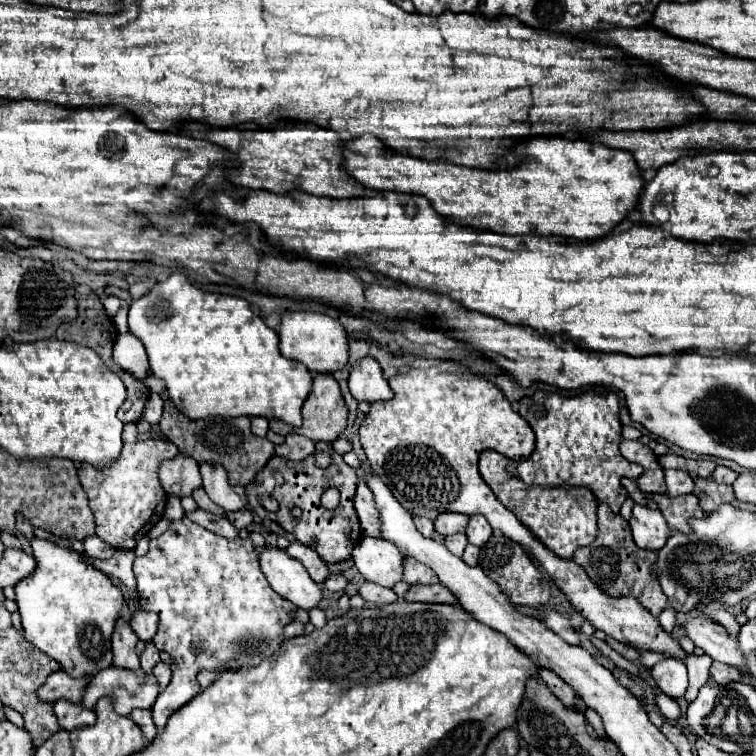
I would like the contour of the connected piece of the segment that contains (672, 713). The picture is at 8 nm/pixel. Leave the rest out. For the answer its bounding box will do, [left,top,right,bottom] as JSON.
[656,690,680,720]

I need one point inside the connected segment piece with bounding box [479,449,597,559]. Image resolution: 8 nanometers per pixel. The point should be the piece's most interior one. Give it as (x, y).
(564, 519)

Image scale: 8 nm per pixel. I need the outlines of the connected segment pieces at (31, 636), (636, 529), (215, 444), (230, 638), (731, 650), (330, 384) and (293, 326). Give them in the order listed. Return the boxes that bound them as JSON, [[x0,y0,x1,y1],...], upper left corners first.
[[15,539,125,677],[629,503,671,551],[161,401,273,485],[133,517,293,733],[683,617,745,667],[269,375,347,443],[279,311,349,373]]

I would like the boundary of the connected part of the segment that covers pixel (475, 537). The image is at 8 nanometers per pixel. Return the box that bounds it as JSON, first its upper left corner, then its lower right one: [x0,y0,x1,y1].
[465,515,491,547]

